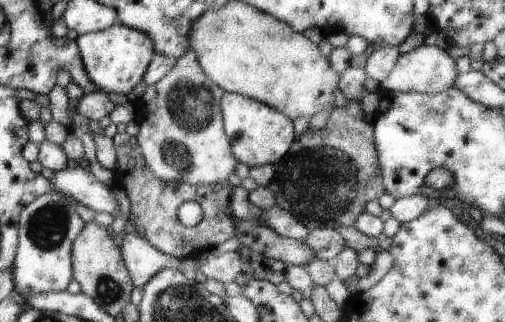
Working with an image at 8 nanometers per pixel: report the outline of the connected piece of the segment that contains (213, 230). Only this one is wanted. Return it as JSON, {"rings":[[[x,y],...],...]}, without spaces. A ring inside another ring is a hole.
{"rings":[[[116,132],[112,137],[116,150],[116,165],[113,168],[114,187],[122,187],[130,200],[129,222],[138,229],[144,229],[145,238],[162,253],[184,259],[206,253],[220,242],[235,237],[236,217],[230,208],[233,186],[223,181],[220,184],[192,185],[188,182],[167,182],[156,177],[137,144],[137,138],[125,133]],[[184,201],[197,201],[203,209],[202,220],[195,226],[184,226],[176,216],[178,207]]]}

